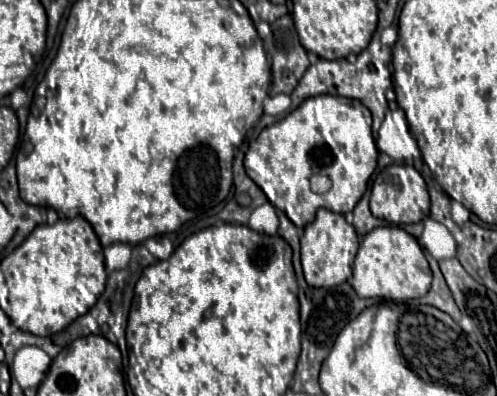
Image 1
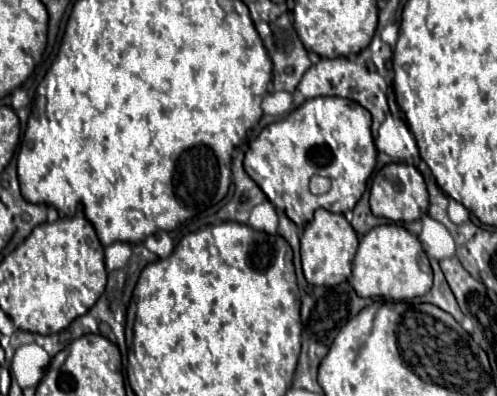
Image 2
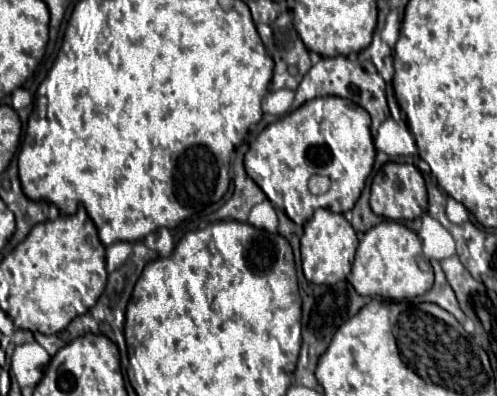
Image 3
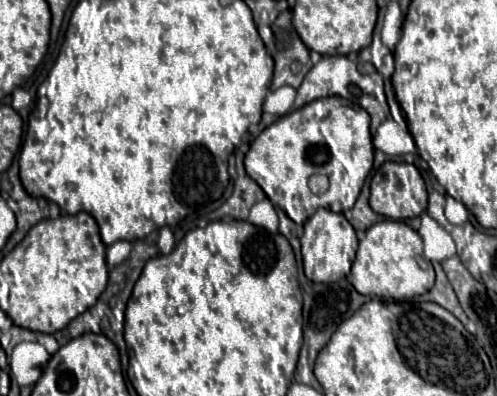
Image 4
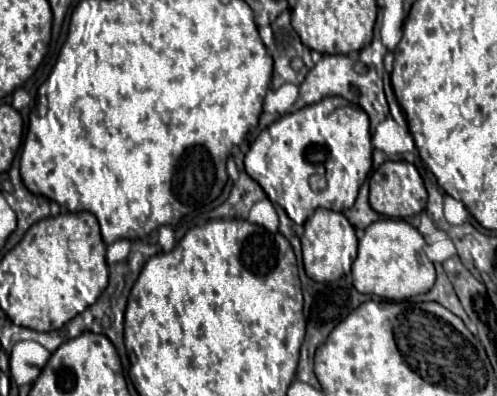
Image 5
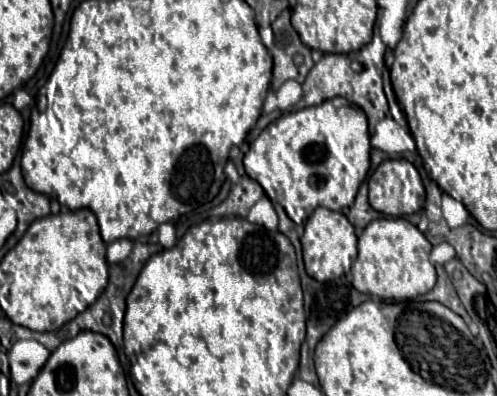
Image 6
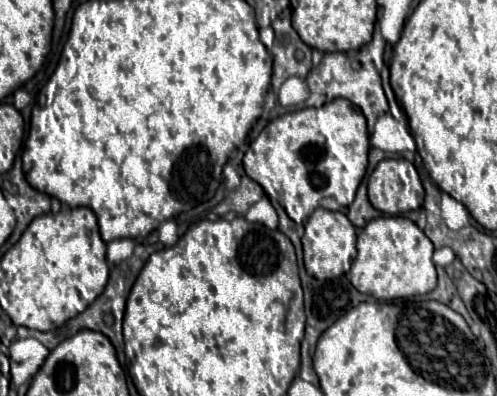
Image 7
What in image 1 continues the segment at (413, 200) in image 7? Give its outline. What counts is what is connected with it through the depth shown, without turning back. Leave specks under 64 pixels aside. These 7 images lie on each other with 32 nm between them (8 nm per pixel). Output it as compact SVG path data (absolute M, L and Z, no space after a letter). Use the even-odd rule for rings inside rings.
M400 164L386 166L376 176L376 180L372 182L370 210L372 210L372 214L376 218L386 220L390 224L398 224L398 226L422 222L428 216L428 212L430 212L430 198L428 198L428 190L426 190L424 178L412 166L400 166Z

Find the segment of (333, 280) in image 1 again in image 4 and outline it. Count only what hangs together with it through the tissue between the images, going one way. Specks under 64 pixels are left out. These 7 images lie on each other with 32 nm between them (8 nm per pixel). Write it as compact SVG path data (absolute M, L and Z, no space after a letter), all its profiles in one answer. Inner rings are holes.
M318 208L314 216L304 224L304 236L300 238L302 264L304 274L312 282L320 284L332 284L340 278L346 278L350 274L350 266L356 256L358 238L352 228L352 224L344 218L344 214L330 212L326 208Z

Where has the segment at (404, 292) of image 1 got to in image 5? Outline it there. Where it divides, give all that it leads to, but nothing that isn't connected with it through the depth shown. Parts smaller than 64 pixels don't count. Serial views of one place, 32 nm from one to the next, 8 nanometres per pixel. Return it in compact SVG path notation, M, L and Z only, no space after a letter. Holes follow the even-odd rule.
M384 218L370 224L360 238L358 256L352 262L352 284L362 294L374 294L386 300L406 300L426 294L436 280L434 264L424 256L424 238L404 220Z

